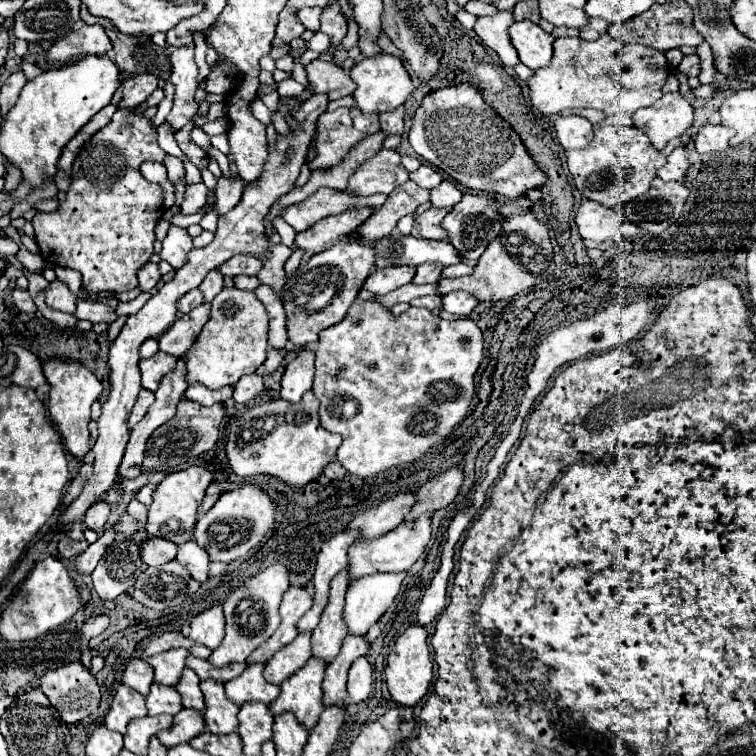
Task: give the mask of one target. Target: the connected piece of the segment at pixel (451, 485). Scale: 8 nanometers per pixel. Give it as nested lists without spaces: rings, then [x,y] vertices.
[[[464,464],[452,466],[446,472],[442,472],[440,476],[432,478],[424,486],[420,486],[418,502],[408,512],[406,520],[414,520],[414,518],[418,518],[422,514],[432,514],[432,512],[448,506],[456,498],[458,490],[462,486],[462,480],[464,480],[462,468],[464,468]]]

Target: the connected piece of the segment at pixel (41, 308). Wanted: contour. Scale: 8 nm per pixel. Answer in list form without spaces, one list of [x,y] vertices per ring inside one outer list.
[[[44,290],[34,296],[34,302],[36,302],[36,306],[38,306],[38,312],[40,312],[46,320],[50,320],[54,326],[58,326],[58,328],[74,328],[74,326],[76,326],[78,318],[74,318],[72,314],[58,312],[58,310],[54,310],[54,308],[50,308],[50,306],[46,304],[46,300],[44,300]]]

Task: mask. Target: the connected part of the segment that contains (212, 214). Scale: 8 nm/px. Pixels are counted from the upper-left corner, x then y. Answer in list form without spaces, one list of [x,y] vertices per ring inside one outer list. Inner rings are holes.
[[[206,210],[204,218],[200,220],[200,226],[202,226],[204,230],[210,230],[210,232],[216,232],[216,224],[218,224],[218,218],[220,218],[220,214],[218,214],[216,210]]]

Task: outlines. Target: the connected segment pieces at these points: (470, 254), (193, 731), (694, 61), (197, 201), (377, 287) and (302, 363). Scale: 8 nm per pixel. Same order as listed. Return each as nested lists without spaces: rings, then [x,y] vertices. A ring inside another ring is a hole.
[[[466,192],[462,196],[462,200],[452,208],[452,212],[446,214],[446,218],[442,220],[442,228],[450,234],[450,244],[456,248],[456,252],[462,256],[462,260],[476,262],[484,254],[488,242],[498,236],[502,222],[504,222],[504,218],[500,216],[500,212],[496,210],[496,206],[490,198]]]
[[[180,710],[176,716],[174,716],[174,724],[162,732],[158,732],[158,738],[160,742],[166,746],[166,748],[172,748],[180,742],[190,742],[194,736],[198,736],[200,732],[204,730],[204,720],[202,720],[202,714],[200,712],[194,712],[194,710]]]
[[[690,54],[690,56],[684,56],[682,62],[678,64],[678,70],[686,76],[698,76],[700,72],[700,58],[696,54]]]
[[[200,182],[200,184],[186,184],[186,192],[184,192],[184,202],[182,202],[182,212],[184,214],[194,214],[196,210],[200,210],[206,204],[206,192],[208,188]]]
[[[394,266],[394,268],[378,268],[374,270],[366,282],[364,288],[376,296],[382,296],[386,292],[392,292],[408,282],[412,282],[416,274],[416,268],[406,268],[406,266]]]
[[[304,348],[286,366],[280,392],[282,398],[290,402],[300,402],[302,394],[312,388],[312,378],[314,378],[314,352],[310,348]]]

